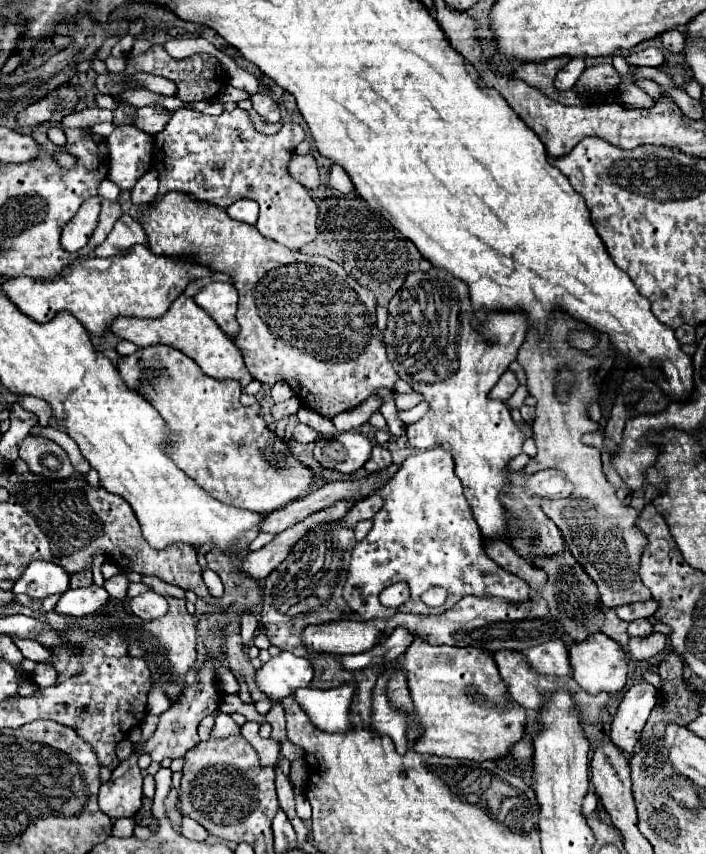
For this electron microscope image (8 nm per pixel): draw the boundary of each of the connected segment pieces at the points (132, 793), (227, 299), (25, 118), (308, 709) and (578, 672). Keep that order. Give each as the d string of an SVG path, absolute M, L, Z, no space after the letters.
M136 753L122 761L114 771L110 781L100 785L98 805L100 809L112 817L132 817L142 805L142 775L136 763Z
M226 281L208 283L194 295L194 301L218 323L218 327L226 335L234 337L238 333L238 323L236 323L238 291L232 283Z
M68 83L58 91L52 91L50 97L40 99L38 103L26 107L16 115L20 129L36 127L44 121L60 121L64 115L70 115L78 103L78 93Z
M342 683L334 689L302 687L294 691L292 697L318 729L328 733L346 733L352 731L350 703L354 689L356 687L350 683Z
M604 633L590 635L590 639L584 639L582 643L574 645L568 649L570 653L570 667L572 667L572 677L574 681L590 695L598 695L602 691L606 693L618 693L626 685L626 675L628 675L628 659L624 649L606 637Z

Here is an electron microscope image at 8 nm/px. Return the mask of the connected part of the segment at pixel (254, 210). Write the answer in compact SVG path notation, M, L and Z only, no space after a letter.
M240 199L236 203L232 203L226 213L236 219L236 221L244 221L244 223L250 223L254 225L256 219L258 219L258 203L250 201L250 199Z

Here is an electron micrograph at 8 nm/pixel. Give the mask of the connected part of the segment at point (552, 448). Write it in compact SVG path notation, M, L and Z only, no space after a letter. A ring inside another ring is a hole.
M556 313L550 321L550 333L546 337L538 337L538 333L530 329L518 351L518 363L524 367L528 377L528 393L536 399L536 419L532 429L538 445L538 455L522 469L522 475L532 475L542 469L558 469L574 485L570 497L542 499L540 507L560 527L572 555L576 555L578 563L582 563L586 573L598 583L602 603L612 609L622 603L652 599L650 589L638 575L640 557L648 541L636 527L638 511L630 505L622 505L616 497L616 489L608 483L602 471L600 451L582 443L582 435L598 429L598 423L588 417L588 407L598 401L600 385L613 368L615 354L608 336L604 334L599 335L597 345L588 351L572 347L568 343L568 333L578 327L580 323ZM558 363L570 363L574 373L578 373L574 395L570 395L566 403L558 403L558 399L554 399L554 371L558 371Z

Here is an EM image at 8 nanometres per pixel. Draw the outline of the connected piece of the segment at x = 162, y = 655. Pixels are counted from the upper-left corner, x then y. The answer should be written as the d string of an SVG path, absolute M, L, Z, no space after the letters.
M166 597L168 599L168 613L162 619L156 621L142 621L126 611L114 611L112 603L106 605L108 611L98 611L80 619L74 619L76 625L80 625L86 633L90 635L98 635L104 637L110 631L120 631L126 641L128 641L128 653L132 657L144 657L144 661L150 667L154 685L160 687L166 697L176 703L182 697L182 691L186 687L186 673L194 667L196 661L196 625L194 625L194 617L186 611L186 603L182 599L174 599L174 597Z

